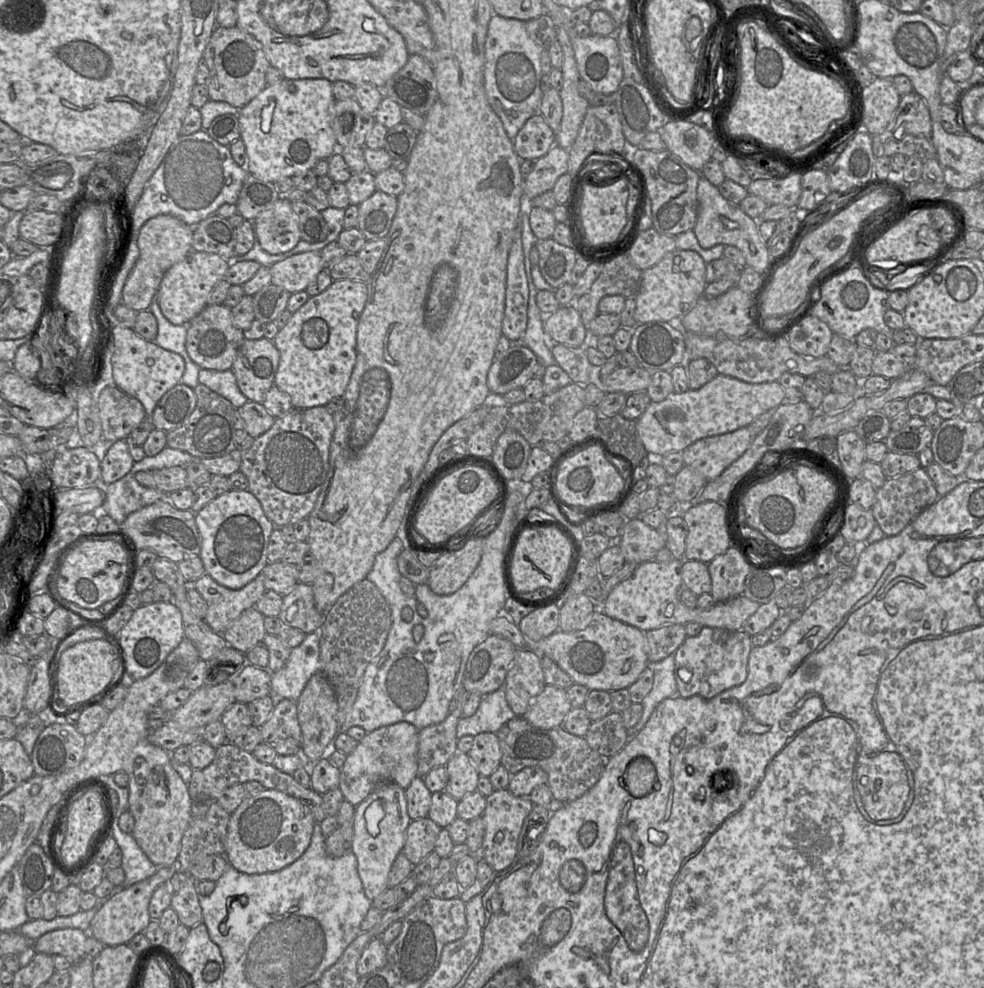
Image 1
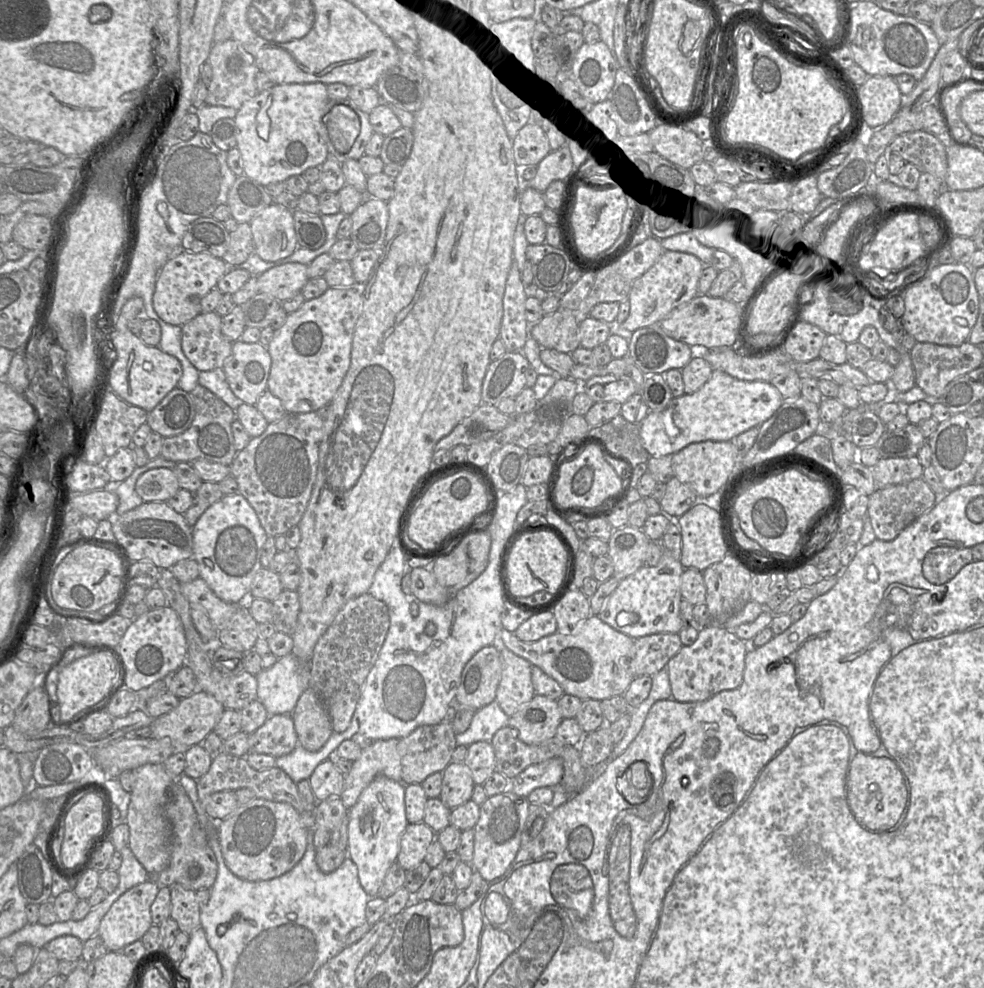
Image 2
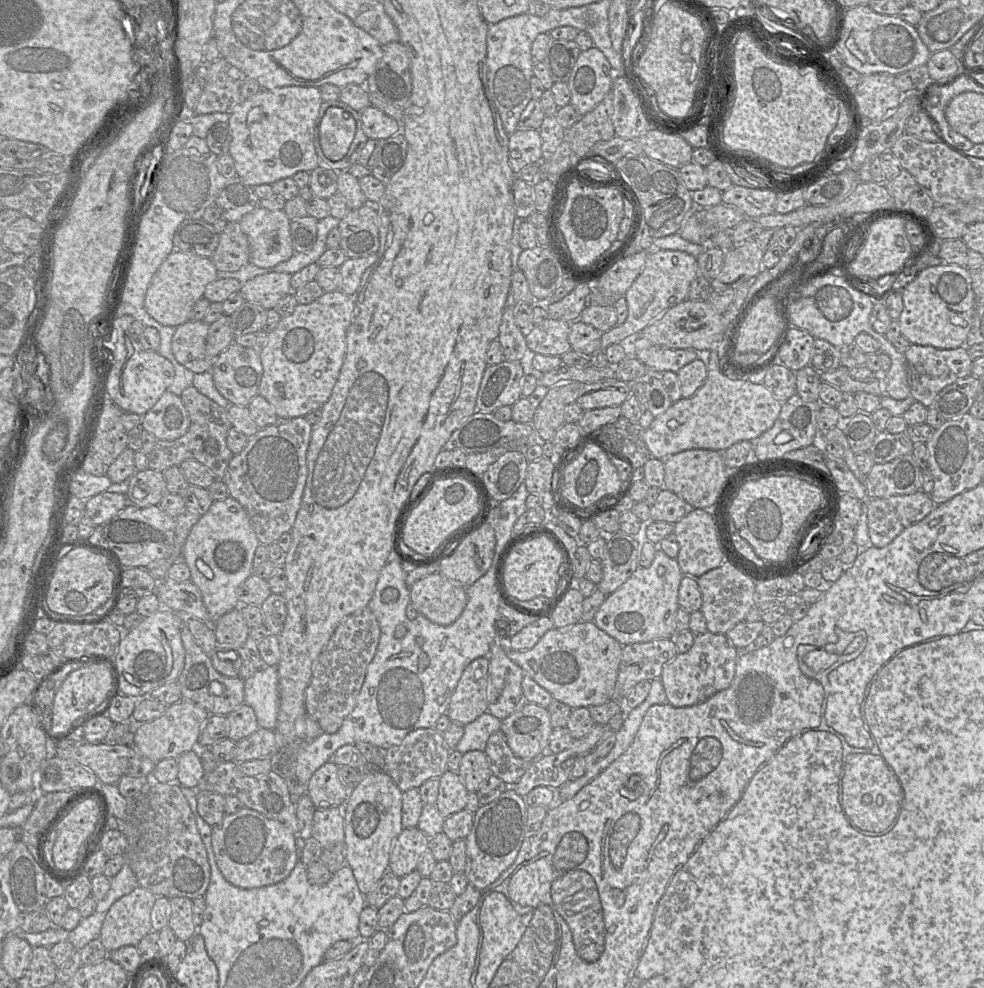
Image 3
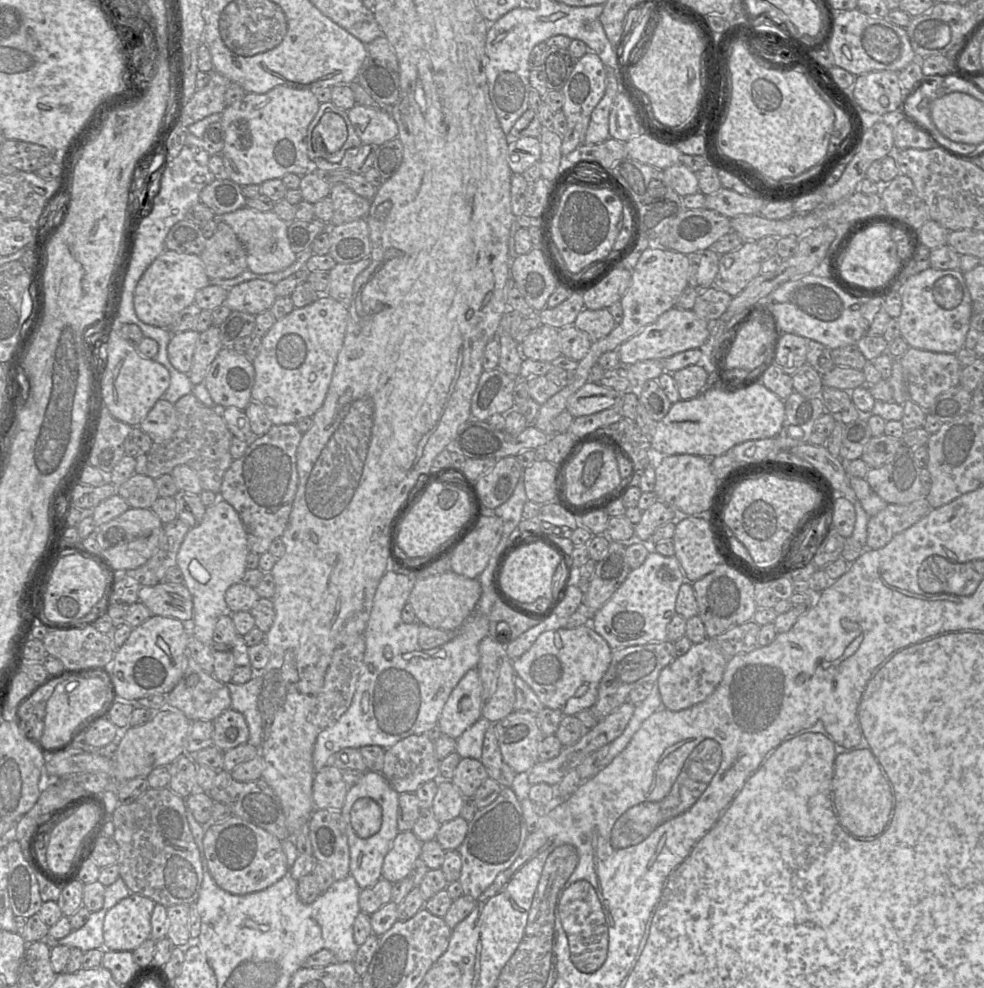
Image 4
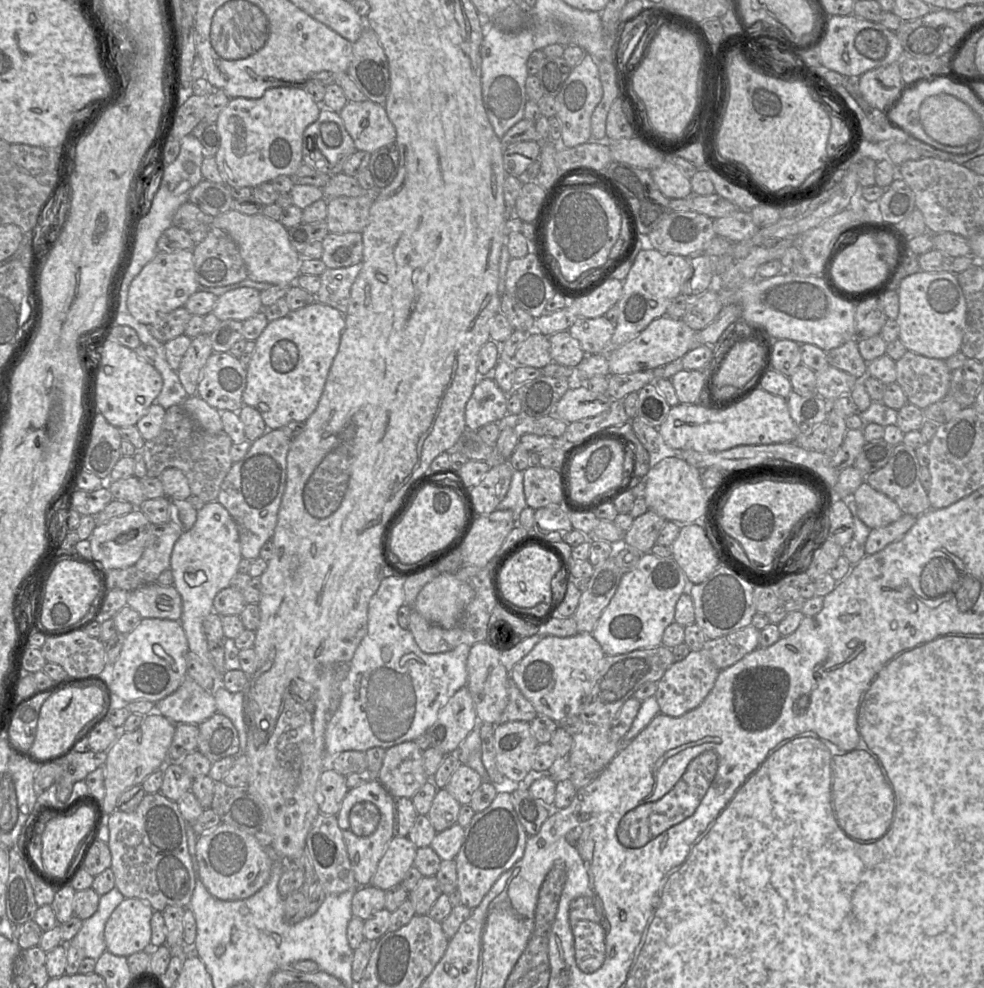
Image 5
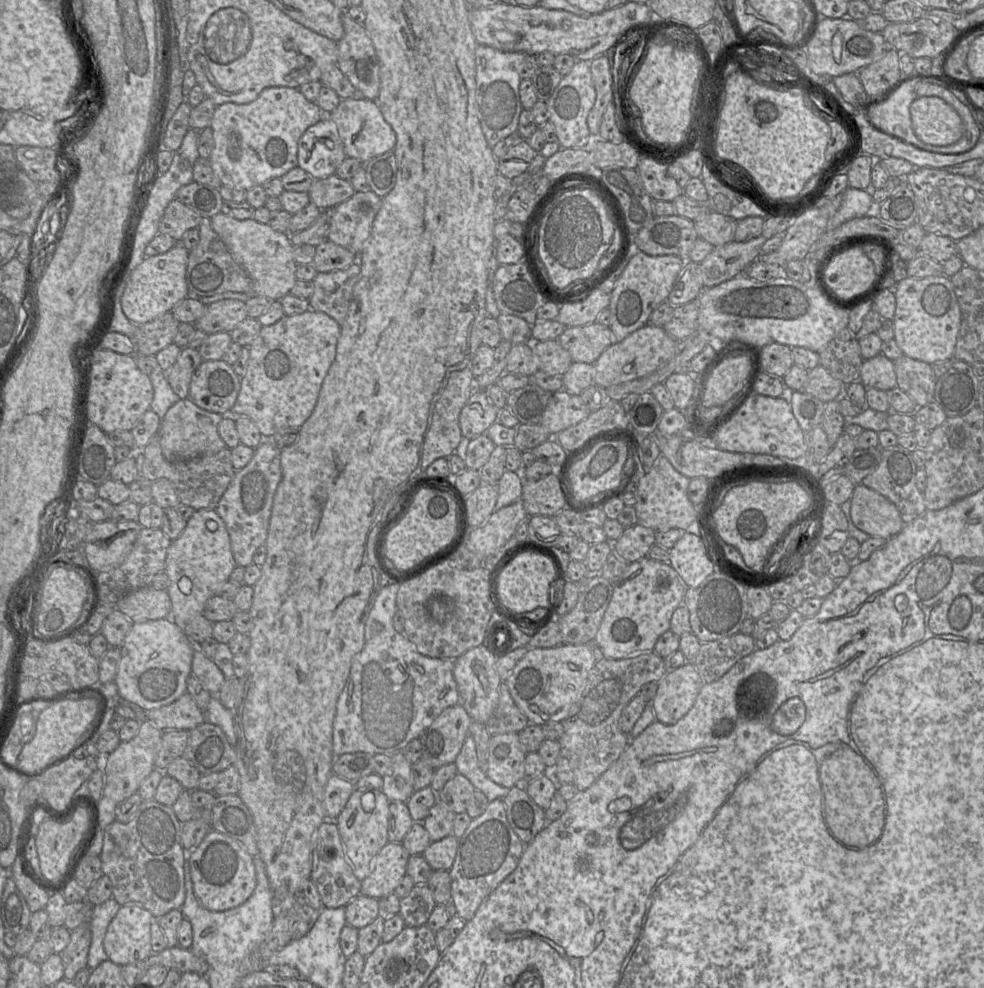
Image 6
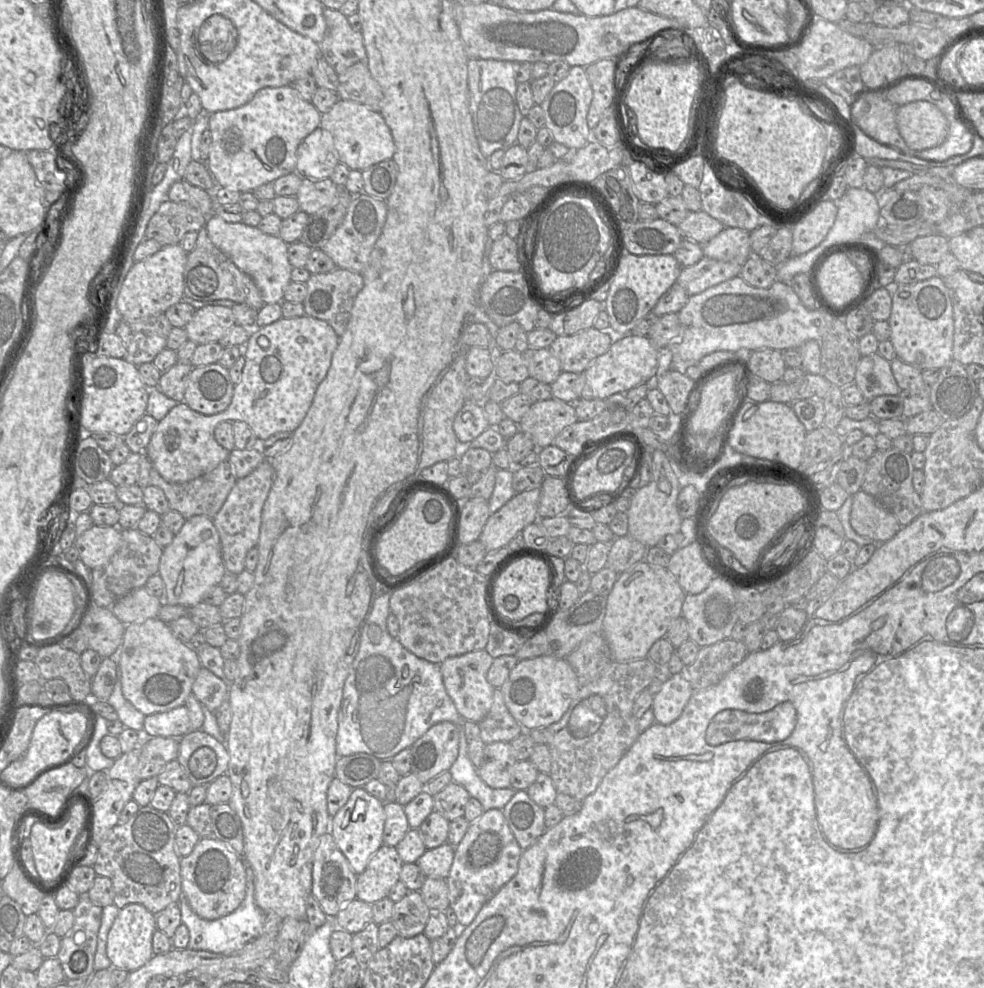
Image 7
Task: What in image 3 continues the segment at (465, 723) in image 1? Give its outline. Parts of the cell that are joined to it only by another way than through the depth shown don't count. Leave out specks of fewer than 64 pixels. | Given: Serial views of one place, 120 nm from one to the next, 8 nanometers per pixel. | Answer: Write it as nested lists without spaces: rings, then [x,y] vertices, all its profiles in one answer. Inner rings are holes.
[[[485,712],[464,726],[464,734],[455,749],[463,754],[472,750],[485,751],[488,738],[500,728],[501,720]]]

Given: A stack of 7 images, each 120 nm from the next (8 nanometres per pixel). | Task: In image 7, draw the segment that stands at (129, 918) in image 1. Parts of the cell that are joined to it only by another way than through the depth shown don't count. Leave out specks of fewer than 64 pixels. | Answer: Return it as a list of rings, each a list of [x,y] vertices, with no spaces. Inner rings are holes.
[[[131,903],[119,910],[107,937],[106,952],[115,968],[132,972],[154,955],[152,936],[155,914],[141,904]]]

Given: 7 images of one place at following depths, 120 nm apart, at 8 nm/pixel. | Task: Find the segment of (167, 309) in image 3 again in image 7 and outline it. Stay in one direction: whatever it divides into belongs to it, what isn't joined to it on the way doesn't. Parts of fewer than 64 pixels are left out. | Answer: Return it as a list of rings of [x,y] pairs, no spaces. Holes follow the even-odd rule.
[[[179,243],[170,244],[162,246],[156,253],[133,264],[117,297],[117,308],[124,320],[146,319],[164,314],[169,307],[182,300],[187,254]]]

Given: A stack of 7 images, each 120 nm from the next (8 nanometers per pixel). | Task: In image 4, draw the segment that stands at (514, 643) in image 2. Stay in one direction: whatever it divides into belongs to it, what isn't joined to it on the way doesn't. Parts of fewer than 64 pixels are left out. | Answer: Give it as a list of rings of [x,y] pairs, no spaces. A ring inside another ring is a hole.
[[[590,624],[573,629],[550,629],[541,633],[530,649],[517,660],[513,660],[513,668],[535,692],[544,707],[560,710],[564,716],[575,715],[591,708],[597,699],[598,686],[609,667],[613,649]]]

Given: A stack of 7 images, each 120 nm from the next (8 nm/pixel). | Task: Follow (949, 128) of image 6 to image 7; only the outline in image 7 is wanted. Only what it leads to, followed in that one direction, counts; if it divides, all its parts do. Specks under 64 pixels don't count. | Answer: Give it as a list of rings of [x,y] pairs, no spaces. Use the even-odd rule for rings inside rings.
[[[919,100],[899,106],[896,125],[906,145],[915,151],[941,145],[948,136],[948,121],[934,104]]]

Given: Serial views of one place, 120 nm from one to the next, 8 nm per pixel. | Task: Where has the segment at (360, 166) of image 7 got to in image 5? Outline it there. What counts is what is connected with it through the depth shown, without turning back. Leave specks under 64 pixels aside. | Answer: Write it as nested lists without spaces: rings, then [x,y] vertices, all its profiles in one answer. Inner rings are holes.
[[[371,100],[348,101],[339,112],[345,128],[353,139],[356,150],[372,153],[377,149],[396,142],[397,131],[389,119],[383,104]]]

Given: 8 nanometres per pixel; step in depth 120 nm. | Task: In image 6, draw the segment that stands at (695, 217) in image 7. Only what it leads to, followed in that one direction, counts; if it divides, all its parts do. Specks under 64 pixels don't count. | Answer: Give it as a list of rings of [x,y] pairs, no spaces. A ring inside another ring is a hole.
[[[710,212],[693,222],[698,237],[708,241],[714,247],[718,247],[734,240],[738,221],[740,220],[717,212]]]

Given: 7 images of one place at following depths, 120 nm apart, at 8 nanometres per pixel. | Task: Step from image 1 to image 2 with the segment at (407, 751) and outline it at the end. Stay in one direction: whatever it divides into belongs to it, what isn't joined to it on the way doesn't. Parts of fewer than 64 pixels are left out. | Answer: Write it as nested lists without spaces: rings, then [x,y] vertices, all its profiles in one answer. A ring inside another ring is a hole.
[[[397,738],[376,740],[368,748],[362,749],[344,780],[340,797],[347,809],[355,805],[362,791],[377,776],[401,781],[402,766],[397,750],[399,741]]]

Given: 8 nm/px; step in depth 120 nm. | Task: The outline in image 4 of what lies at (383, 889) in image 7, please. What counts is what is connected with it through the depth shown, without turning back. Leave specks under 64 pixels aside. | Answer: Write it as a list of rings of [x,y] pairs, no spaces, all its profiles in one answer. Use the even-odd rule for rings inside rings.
[[[412,830],[399,831],[384,858],[382,878],[396,883],[408,877],[423,843]]]

